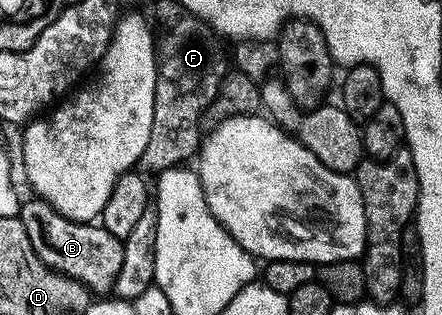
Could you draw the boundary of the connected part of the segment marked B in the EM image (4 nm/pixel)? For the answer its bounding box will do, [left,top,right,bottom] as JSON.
[18,199,123,295]

